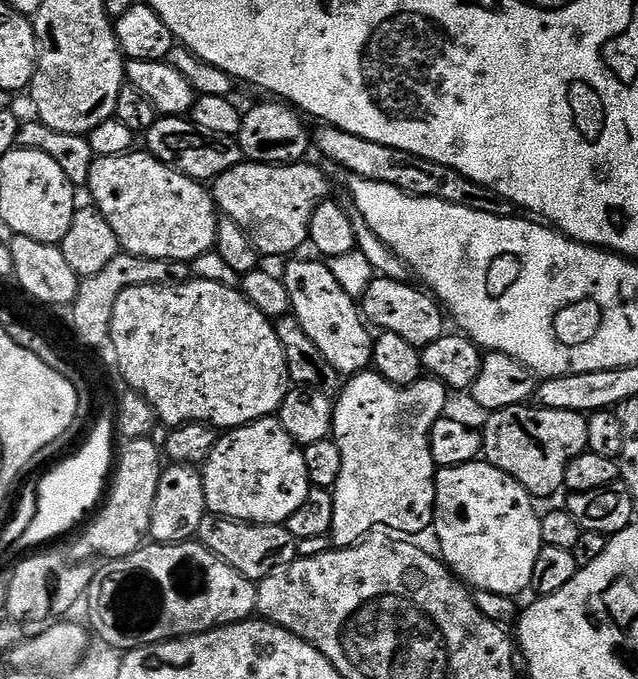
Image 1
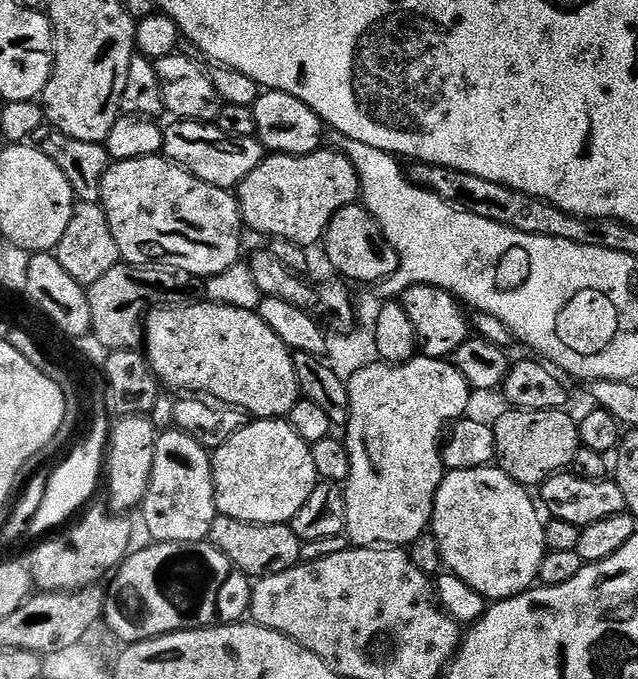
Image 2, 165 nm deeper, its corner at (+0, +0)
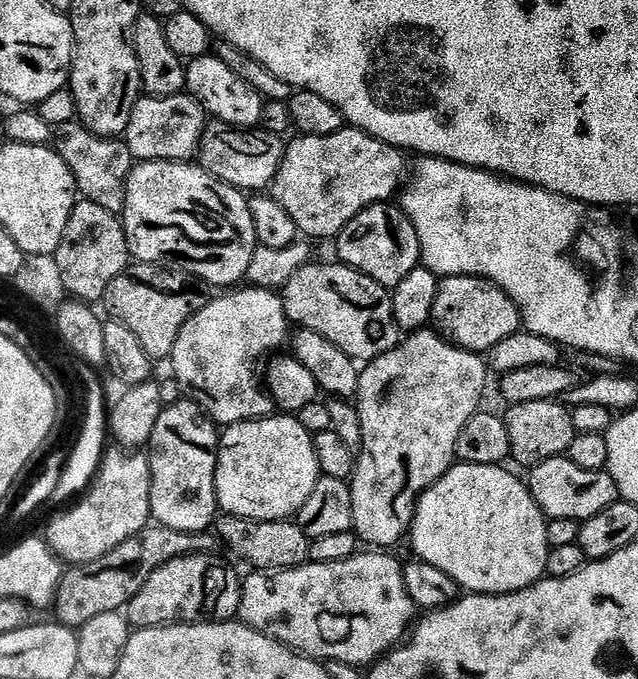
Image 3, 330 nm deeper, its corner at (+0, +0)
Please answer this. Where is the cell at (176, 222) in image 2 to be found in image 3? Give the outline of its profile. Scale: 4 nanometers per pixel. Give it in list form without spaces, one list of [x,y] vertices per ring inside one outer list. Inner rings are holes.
[[[146,160],[137,163],[133,167],[132,173],[128,175],[126,182],[126,202],[122,219],[124,221],[124,233],[128,243],[128,251],[133,261],[141,260],[144,264],[164,264],[163,266],[175,266],[183,268],[185,272],[192,276],[202,278],[206,283],[215,286],[220,290],[228,290],[239,280],[243,281],[248,275],[250,258],[254,258],[254,250],[258,247],[256,235],[254,234],[254,218],[250,218],[250,206],[248,205],[249,197],[241,189],[232,188],[226,182],[214,178],[207,170],[200,167],[196,162],[181,162],[178,160]]]

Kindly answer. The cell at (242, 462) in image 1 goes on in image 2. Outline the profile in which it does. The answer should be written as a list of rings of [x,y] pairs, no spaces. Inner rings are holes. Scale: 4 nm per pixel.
[[[253,419],[230,442],[211,453],[212,481],[216,495],[216,510],[221,516],[238,518],[251,524],[288,524],[302,510],[306,498],[314,494],[318,483],[312,445],[307,444],[287,419]]]

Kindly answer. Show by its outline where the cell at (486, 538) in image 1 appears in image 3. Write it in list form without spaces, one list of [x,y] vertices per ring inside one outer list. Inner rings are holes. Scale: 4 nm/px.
[[[453,463],[437,484],[424,491],[412,520],[410,541],[417,552],[415,555],[450,574],[450,578],[454,578],[454,582],[458,582],[468,594],[505,596],[507,592],[521,592],[545,579],[548,570],[548,520],[534,502],[527,483],[506,469],[498,464],[474,466]]]

